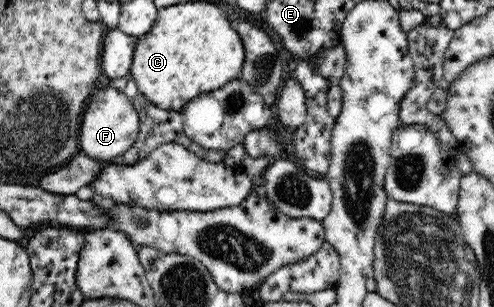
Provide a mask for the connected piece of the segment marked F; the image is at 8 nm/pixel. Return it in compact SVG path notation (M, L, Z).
M108 85L102 90L96 90L90 98L90 104L83 112L78 142L80 142L79 150L84 152L80 154L96 158L97 161L119 161L128 148L136 142L140 130L138 111L132 101L117 88Z

